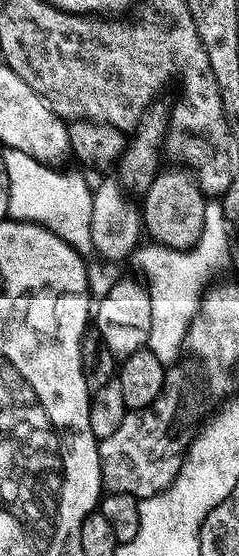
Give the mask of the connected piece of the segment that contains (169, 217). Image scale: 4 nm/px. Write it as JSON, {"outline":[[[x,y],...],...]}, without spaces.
{"outline":[[[171,166],[168,170],[160,170],[153,178],[153,186],[141,196],[143,227],[146,235],[158,244],[170,248],[192,248],[201,236],[205,222],[205,206],[208,197],[199,189],[199,183],[190,171],[179,166]]]}

